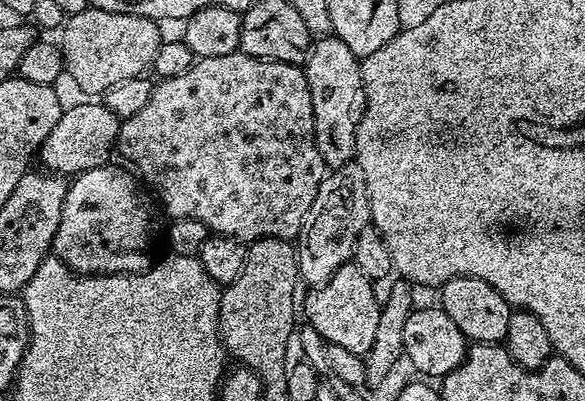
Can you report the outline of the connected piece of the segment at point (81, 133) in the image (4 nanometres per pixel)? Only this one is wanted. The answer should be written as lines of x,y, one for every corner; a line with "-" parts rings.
86,101
78,103
75,107
67,106
63,110
60,121
52,133
42,143
40,152
41,166
51,173
63,177
77,177
83,175
88,169
107,166
111,162
118,141
120,120
107,109
105,102

